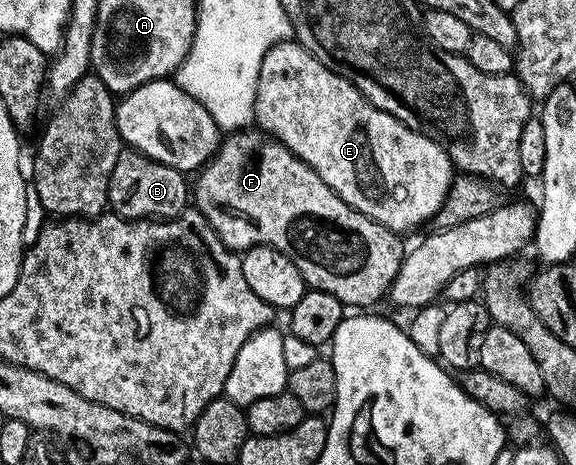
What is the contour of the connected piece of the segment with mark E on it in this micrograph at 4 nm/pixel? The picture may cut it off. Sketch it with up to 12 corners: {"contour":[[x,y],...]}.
{"contour":[[296,39],[253,118],[347,206],[430,223],[455,169]]}

